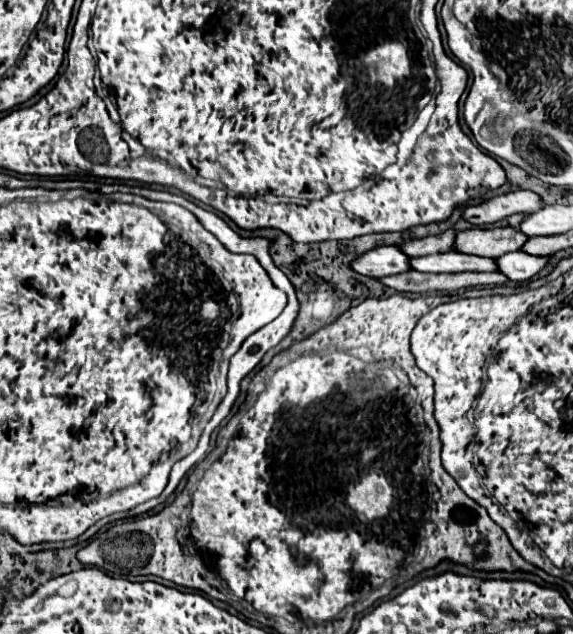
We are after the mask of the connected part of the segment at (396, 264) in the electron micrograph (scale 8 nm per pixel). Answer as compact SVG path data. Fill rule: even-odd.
M378 246L352 262L352 270L370 278L384 278L392 274L400 274L410 270L408 256L400 252L396 246Z

